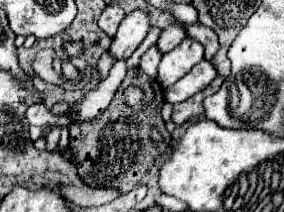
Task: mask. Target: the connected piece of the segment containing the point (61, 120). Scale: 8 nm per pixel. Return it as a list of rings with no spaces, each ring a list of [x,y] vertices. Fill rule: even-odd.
[[[43,103],[31,105],[31,107],[27,109],[25,117],[27,117],[29,125],[39,125],[39,127],[41,127],[41,125],[47,125],[47,123],[51,123],[51,125],[69,125],[69,117],[67,117],[67,115],[55,117],[51,111],[45,109]]]

